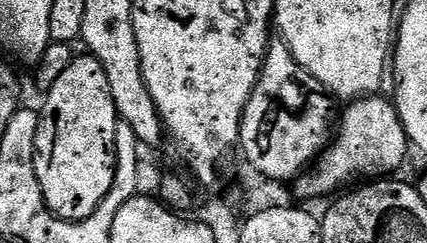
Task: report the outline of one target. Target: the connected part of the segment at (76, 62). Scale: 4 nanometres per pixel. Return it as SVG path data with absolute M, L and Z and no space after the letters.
M75 56L72 64L68 64L68 69L56 79L56 84L45 91L44 98L46 103L40 106L34 145L36 180L40 180L46 207L54 217L62 222L82 222L85 218L90 218L92 212L100 208L104 196L108 196L114 183L114 169L118 167L116 147L120 119L100 60L89 56Z

